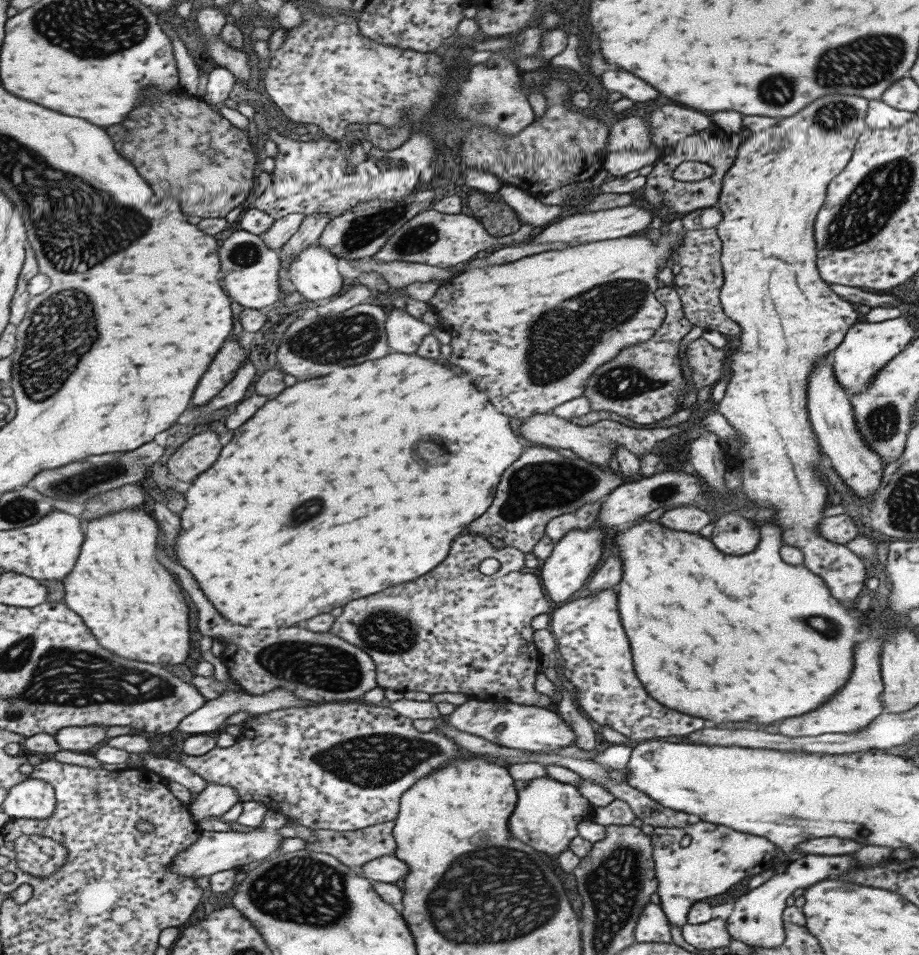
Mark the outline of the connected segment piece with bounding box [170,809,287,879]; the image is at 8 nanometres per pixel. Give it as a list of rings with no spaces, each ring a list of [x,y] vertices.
[[[268,809],[263,815],[261,824],[257,826],[257,831],[255,829],[251,830],[251,832],[200,830],[195,842],[185,847],[172,858],[170,870],[176,872],[179,876],[196,879],[199,876],[210,877],[222,870],[238,868],[245,864],[251,866],[253,863],[277,853],[278,846],[283,839],[280,835],[277,835],[277,831],[284,826],[286,820],[287,818],[280,812]]]

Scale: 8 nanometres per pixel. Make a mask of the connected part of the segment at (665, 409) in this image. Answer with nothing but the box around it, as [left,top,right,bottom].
[582,286,693,425]

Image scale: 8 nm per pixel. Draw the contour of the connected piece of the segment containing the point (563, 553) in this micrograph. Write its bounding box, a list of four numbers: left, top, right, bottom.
[538,527,607,602]

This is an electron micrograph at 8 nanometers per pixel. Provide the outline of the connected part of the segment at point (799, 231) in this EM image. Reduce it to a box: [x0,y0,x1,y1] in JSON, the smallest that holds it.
[715,96,868,602]

